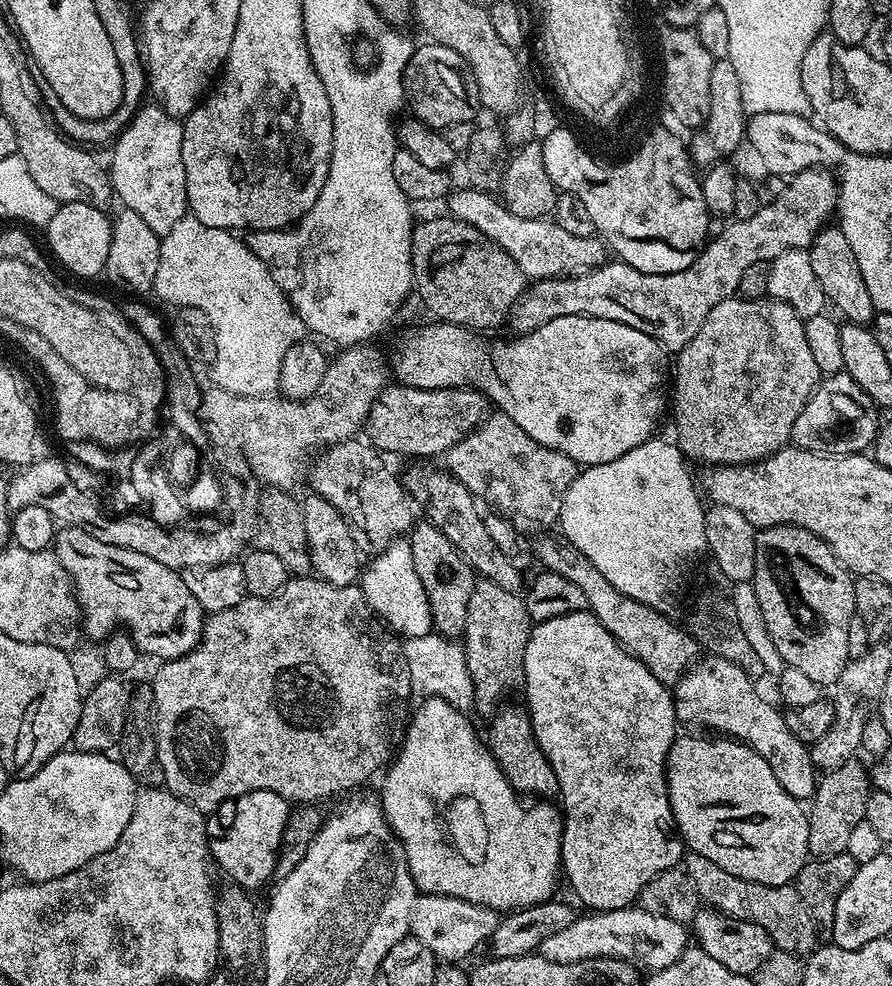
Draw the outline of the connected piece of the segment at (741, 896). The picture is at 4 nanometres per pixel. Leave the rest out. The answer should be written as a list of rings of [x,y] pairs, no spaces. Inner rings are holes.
[[[694,851],[685,855],[682,868],[687,872],[690,882],[694,882],[694,890],[698,890],[701,901],[707,907],[717,908],[722,914],[730,914],[730,918],[742,918],[742,922],[754,922],[754,926],[762,926],[766,934],[770,934],[775,951],[801,958],[807,958],[816,951],[816,923],[810,918],[810,910],[806,910],[806,902],[802,902],[802,894],[798,894],[792,884],[762,886],[762,882],[746,882],[746,878],[729,874],[722,870],[722,866],[710,862],[710,858],[702,858],[702,854]]]

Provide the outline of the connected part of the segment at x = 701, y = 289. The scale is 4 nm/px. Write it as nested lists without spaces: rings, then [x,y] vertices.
[[[807,168],[785,183],[784,192],[778,194],[774,203],[761,204],[754,218],[728,222],[722,234],[711,237],[700,257],[686,266],[686,270],[674,274],[642,274],[642,270],[623,262],[605,262],[588,272],[535,281],[512,306],[513,333],[533,332],[538,326],[563,316],[593,316],[634,326],[634,330],[650,334],[665,349],[679,350],[698,334],[706,314],[718,302],[737,295],[738,282],[750,266],[763,260],[771,262],[786,250],[811,248],[831,221],[828,219],[831,216],[833,219],[837,212],[835,175],[822,168]]]

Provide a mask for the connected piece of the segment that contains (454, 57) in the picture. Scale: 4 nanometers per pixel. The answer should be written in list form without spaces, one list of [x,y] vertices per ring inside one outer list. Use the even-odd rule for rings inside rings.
[[[424,42],[424,45],[417,47],[412,53],[410,62],[404,71],[404,98],[407,107],[412,107],[411,115],[415,119],[421,120],[423,124],[437,130],[443,130],[446,126],[454,126],[454,122],[475,121],[478,113],[478,97],[470,83],[470,73],[464,66],[464,59],[450,46],[442,46],[431,42]]]

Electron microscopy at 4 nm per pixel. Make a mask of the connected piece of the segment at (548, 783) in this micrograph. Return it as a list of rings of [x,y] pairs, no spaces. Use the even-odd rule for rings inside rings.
[[[523,703],[497,707],[492,725],[486,732],[486,743],[492,750],[501,770],[506,774],[510,786],[524,798],[552,798],[557,795],[556,775],[544,751],[538,746],[532,729],[532,718]],[[505,707],[505,708],[504,708]],[[532,796],[532,797],[528,797]]]

